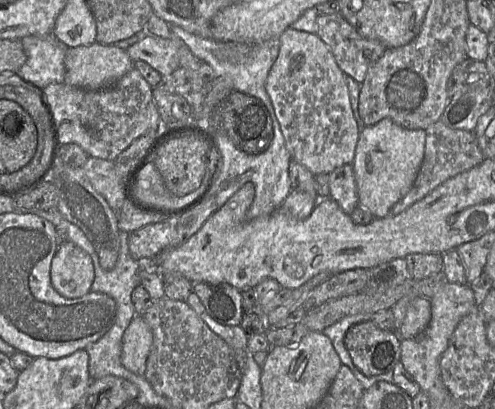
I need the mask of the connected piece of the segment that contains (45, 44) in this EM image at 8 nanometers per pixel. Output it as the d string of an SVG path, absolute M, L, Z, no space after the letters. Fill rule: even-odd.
M54 34L47 37L26 36L21 42L27 55L26 63L17 72L22 79L40 90L51 83L64 83L68 46Z

